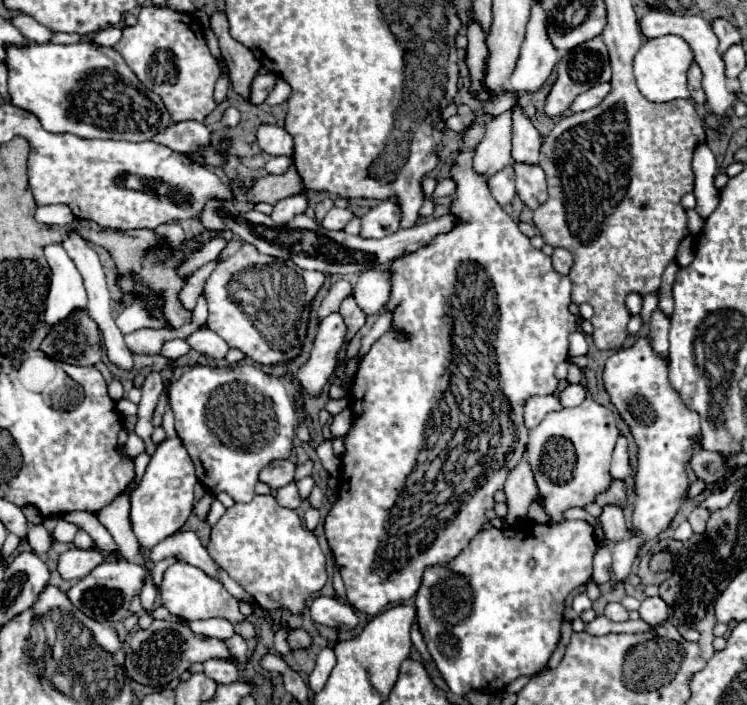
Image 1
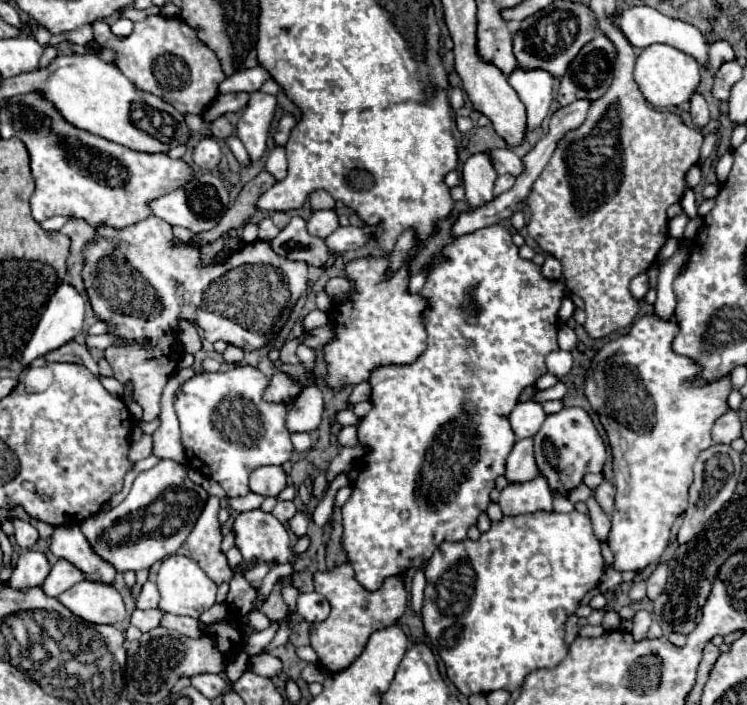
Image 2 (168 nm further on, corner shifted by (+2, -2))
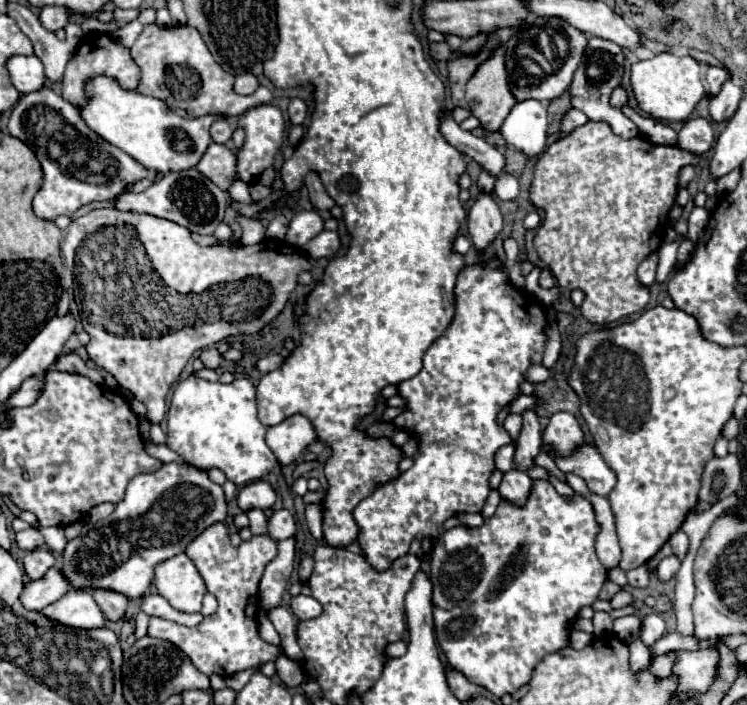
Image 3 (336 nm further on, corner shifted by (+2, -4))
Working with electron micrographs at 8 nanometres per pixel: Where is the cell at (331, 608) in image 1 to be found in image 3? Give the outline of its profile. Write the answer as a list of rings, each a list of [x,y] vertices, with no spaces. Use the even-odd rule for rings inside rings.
[[[299,594],[299,596],[295,596],[295,598],[291,600],[291,610],[293,610],[293,614],[295,614],[299,620],[317,618],[317,616],[323,612],[321,604],[319,604],[313,596],[303,596],[303,594]]]

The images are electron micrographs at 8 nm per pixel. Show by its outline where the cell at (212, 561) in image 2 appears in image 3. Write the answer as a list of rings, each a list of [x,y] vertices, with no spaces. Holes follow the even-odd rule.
[[[215,522],[187,546],[185,554],[197,566],[199,574],[207,584],[207,590],[217,598],[219,608],[215,614],[205,616],[205,620],[193,628],[181,626],[171,620],[150,617],[149,636],[163,638],[179,646],[191,658],[191,662],[207,676],[231,676],[239,670],[277,660],[281,648],[271,646],[259,638],[255,620],[259,604],[257,586],[265,566],[277,556],[277,542],[273,542],[269,536],[253,536],[249,542],[243,542],[239,548],[233,548],[223,522]]]

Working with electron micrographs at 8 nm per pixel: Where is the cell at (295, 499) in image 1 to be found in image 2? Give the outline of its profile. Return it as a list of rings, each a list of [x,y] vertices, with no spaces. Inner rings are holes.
[[[277,502],[277,506],[273,508],[271,514],[273,514],[275,518],[279,518],[279,522],[287,524],[287,522],[295,516],[295,512],[297,512],[297,508],[295,508],[293,502]]]

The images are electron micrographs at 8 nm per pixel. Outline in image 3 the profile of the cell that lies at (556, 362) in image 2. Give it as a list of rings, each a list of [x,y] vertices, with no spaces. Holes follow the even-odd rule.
[[[543,364],[531,366],[531,368],[529,368],[529,372],[527,372],[527,380],[529,380],[529,382],[535,382],[535,384],[541,384],[541,382],[549,380],[549,376],[551,376],[551,370],[549,370],[549,368],[545,368]]]

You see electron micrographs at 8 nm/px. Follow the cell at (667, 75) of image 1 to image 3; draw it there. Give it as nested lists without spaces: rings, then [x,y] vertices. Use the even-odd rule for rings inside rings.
[[[661,52],[649,60],[635,62],[631,66],[631,86],[643,112],[657,120],[669,122],[685,122],[705,94],[699,62],[691,56],[673,56],[669,52]]]

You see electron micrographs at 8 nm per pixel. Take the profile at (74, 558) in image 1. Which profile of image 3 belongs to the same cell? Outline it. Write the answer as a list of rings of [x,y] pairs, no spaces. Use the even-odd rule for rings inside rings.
[[[53,566],[53,568],[47,570],[47,574],[43,578],[33,580],[33,582],[29,582],[25,586],[23,596],[21,596],[21,604],[27,610],[43,610],[45,606],[49,606],[55,600],[59,600],[71,588],[73,586],[65,578],[63,570],[59,566]]]

